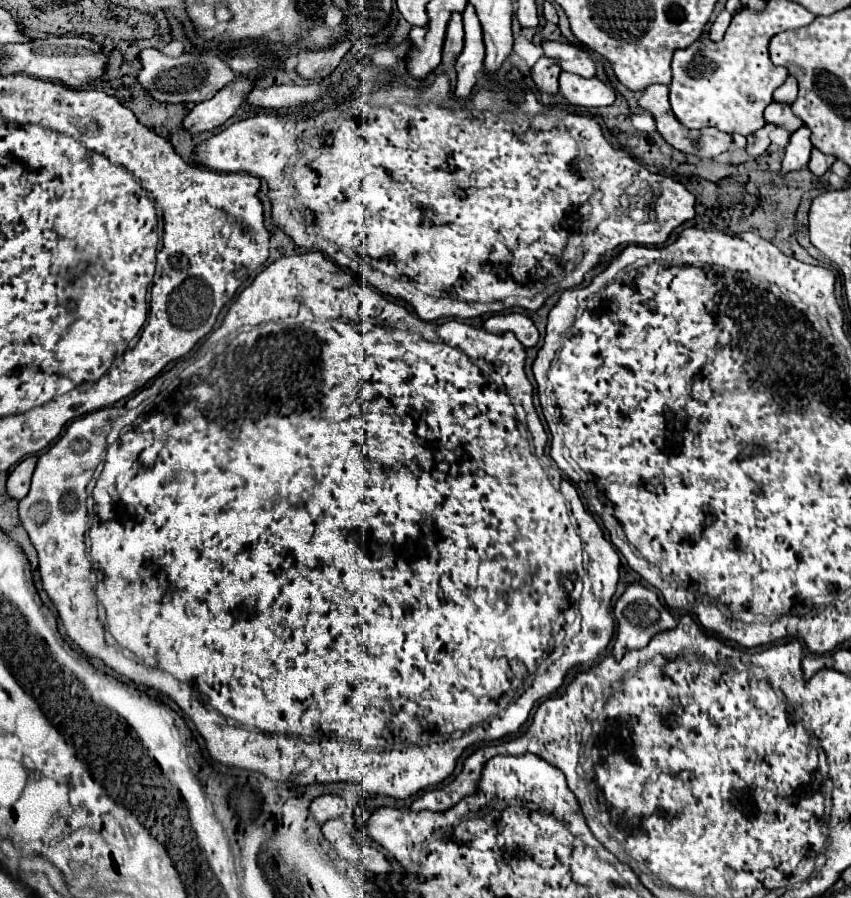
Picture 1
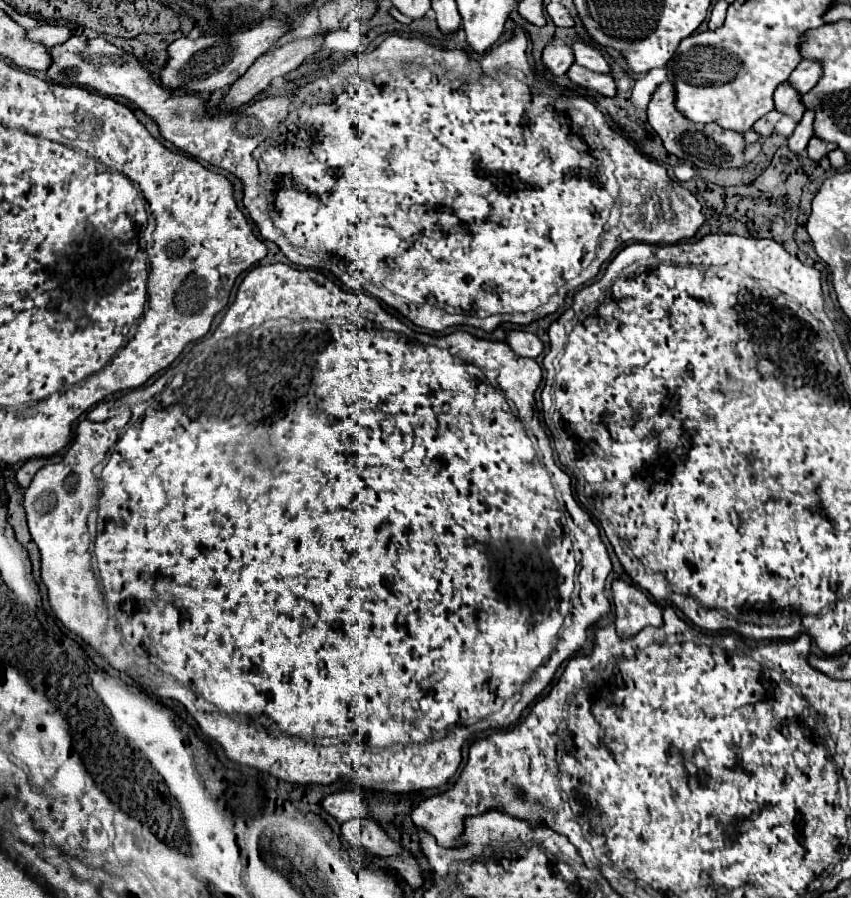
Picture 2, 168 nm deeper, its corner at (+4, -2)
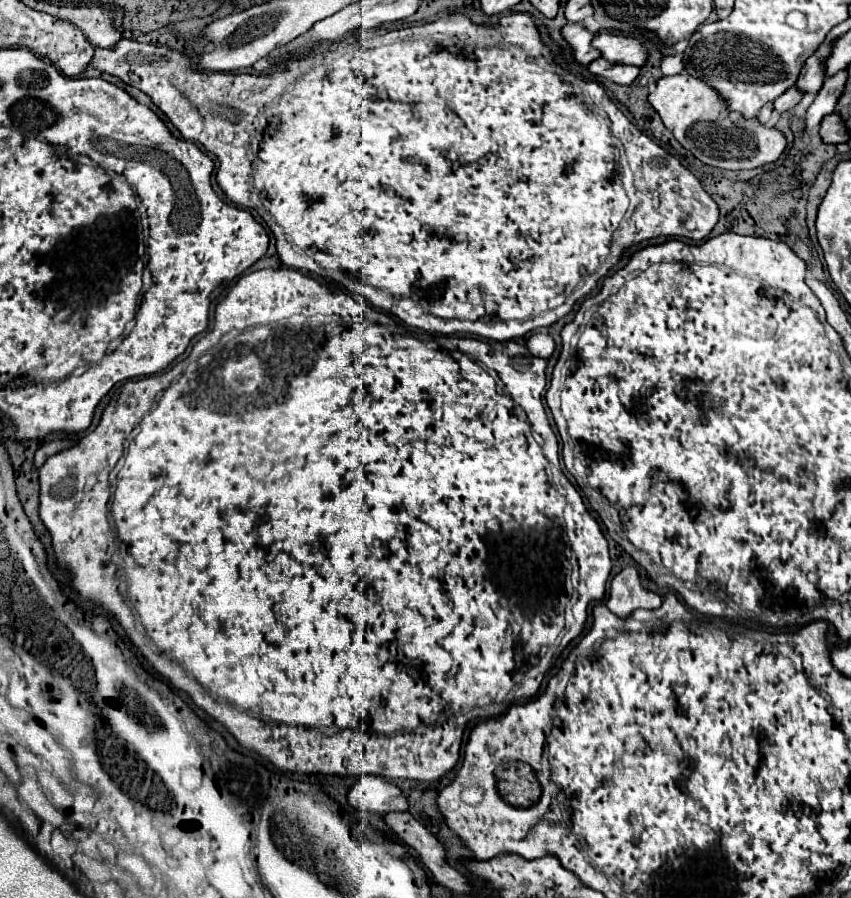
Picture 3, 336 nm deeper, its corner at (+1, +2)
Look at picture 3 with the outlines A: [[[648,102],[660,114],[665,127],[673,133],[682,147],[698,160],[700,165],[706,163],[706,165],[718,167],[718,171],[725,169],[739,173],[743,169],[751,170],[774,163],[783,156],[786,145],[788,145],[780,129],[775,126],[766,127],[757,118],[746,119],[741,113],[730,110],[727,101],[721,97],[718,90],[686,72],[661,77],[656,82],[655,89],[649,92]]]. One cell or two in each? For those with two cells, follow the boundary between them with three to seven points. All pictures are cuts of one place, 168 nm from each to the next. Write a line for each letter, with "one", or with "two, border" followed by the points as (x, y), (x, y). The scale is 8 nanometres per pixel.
A: one

